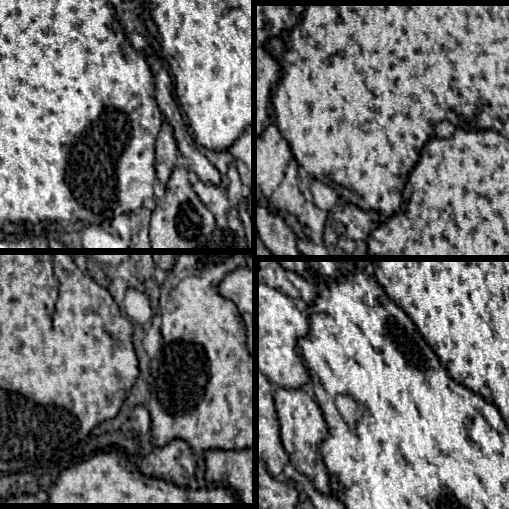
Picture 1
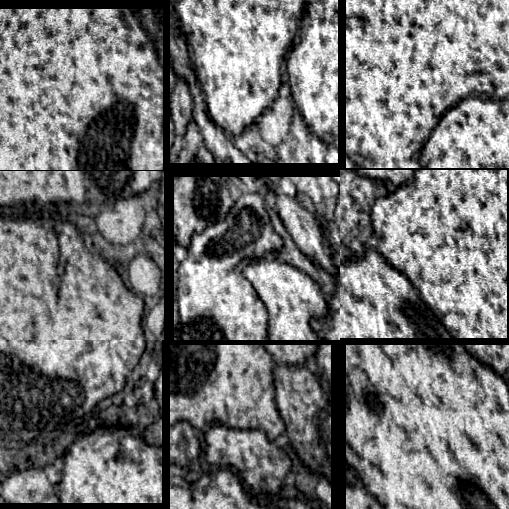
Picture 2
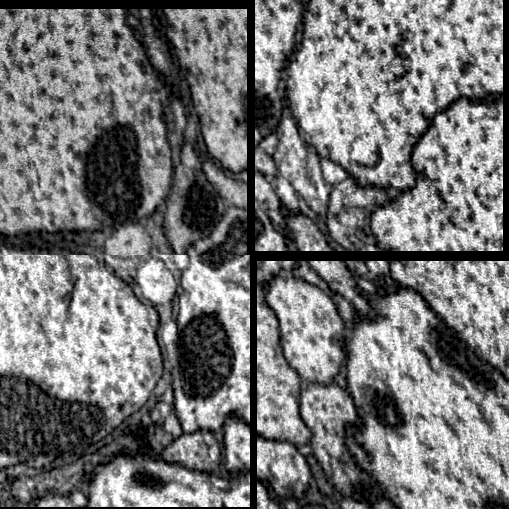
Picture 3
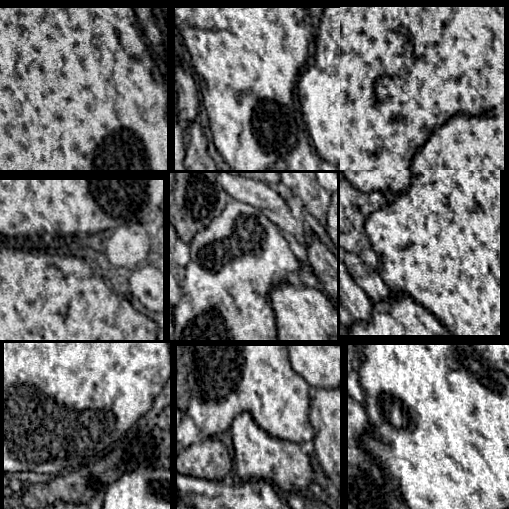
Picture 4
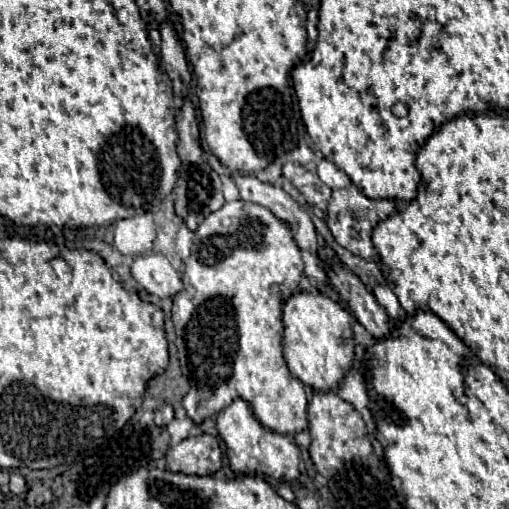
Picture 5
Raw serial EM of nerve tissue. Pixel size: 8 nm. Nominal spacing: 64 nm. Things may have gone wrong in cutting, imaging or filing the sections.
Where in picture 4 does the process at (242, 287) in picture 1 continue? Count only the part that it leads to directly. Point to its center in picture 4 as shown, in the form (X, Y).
(311, 335)

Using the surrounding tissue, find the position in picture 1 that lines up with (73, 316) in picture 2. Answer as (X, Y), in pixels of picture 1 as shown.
(66, 339)

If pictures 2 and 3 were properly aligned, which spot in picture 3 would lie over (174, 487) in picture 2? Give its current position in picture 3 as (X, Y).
(196, 495)

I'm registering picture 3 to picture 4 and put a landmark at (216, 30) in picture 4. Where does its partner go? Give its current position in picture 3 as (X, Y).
(203, 30)

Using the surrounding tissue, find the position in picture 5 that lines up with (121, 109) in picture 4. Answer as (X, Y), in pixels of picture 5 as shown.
(124, 102)

